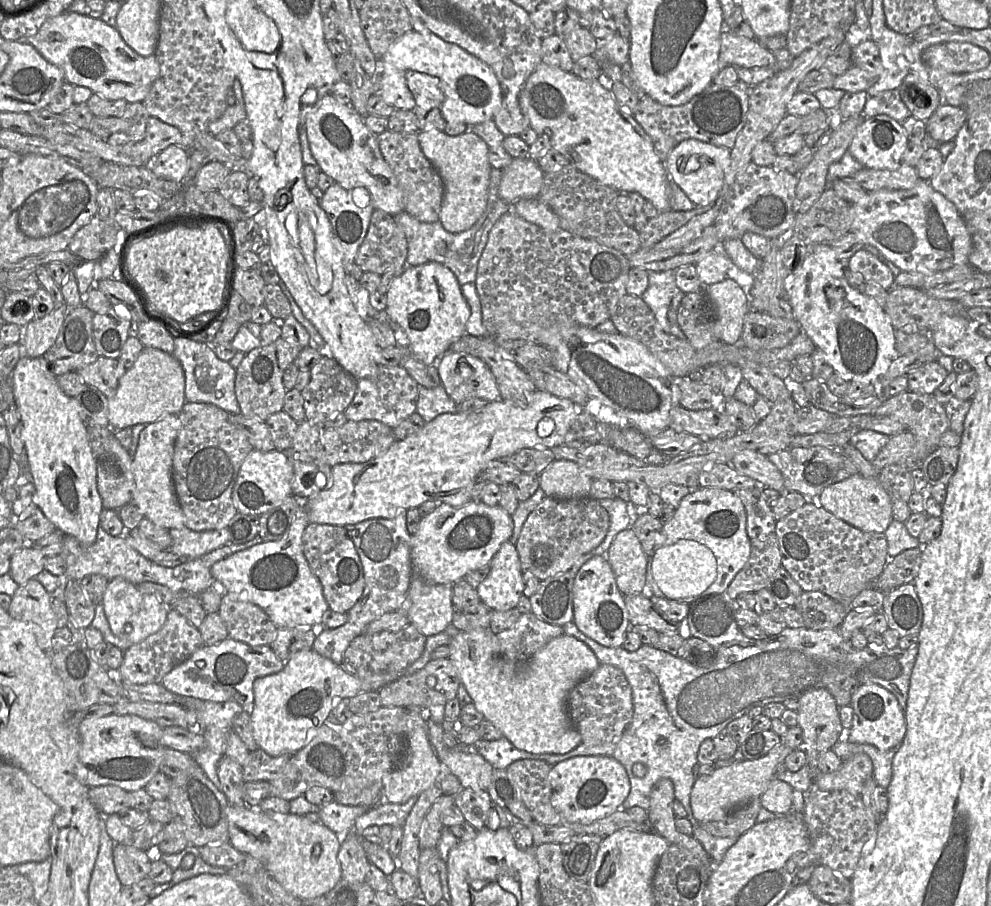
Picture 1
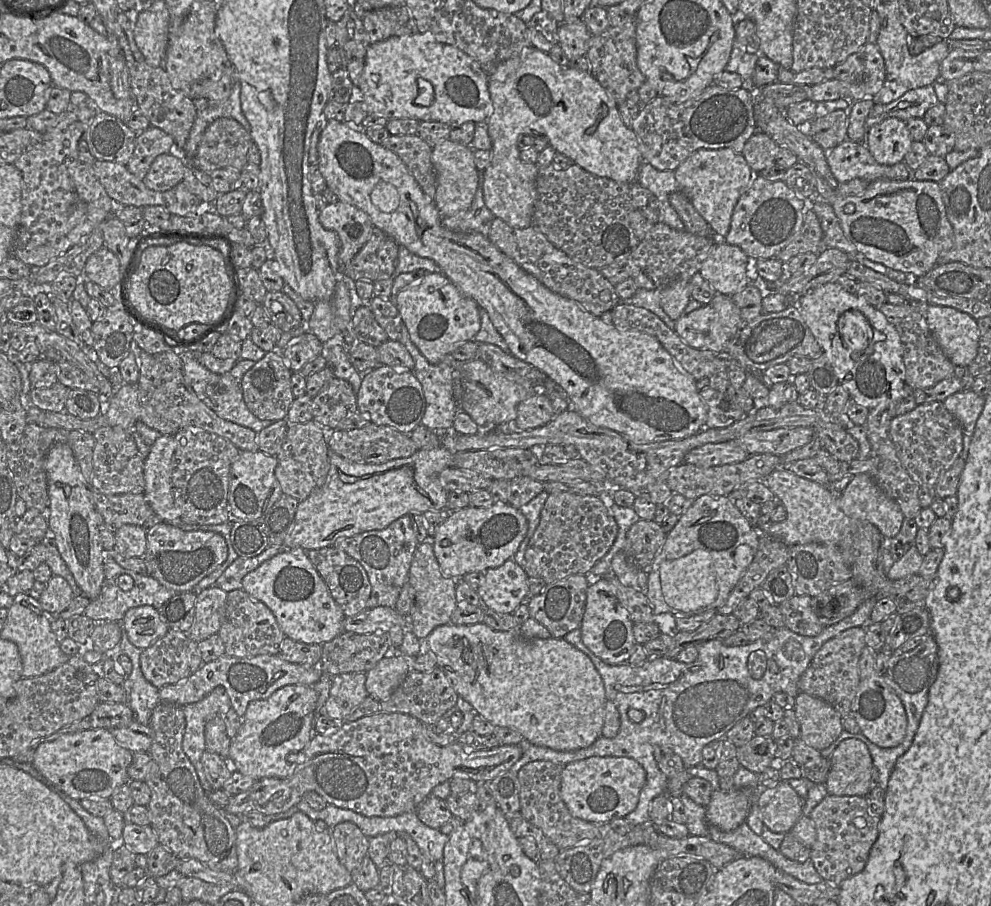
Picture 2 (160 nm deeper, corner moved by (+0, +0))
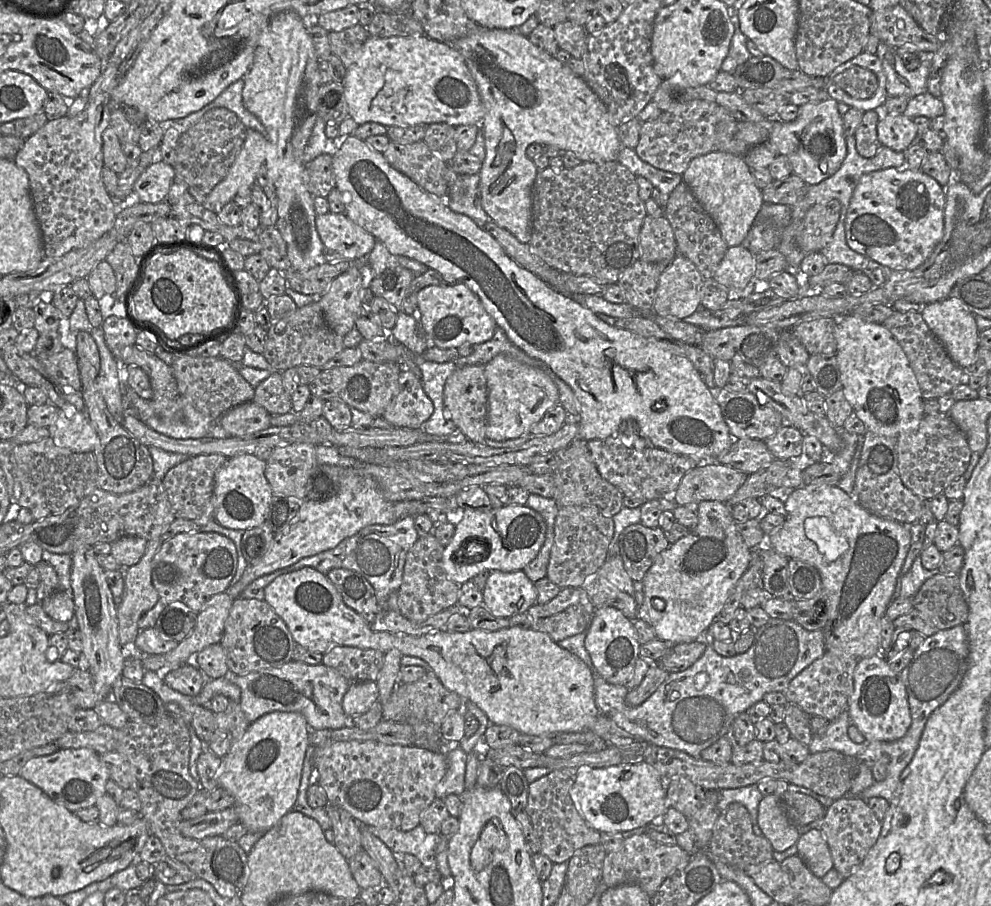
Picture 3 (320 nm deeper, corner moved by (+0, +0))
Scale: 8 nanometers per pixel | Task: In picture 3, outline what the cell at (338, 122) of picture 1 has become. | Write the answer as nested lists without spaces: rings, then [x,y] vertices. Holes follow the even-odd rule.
[[[349,135],[345,138],[340,148],[333,154],[333,172],[336,186],[346,204],[346,215],[358,226],[371,233],[377,241],[381,241],[387,249],[394,255],[406,256],[425,264],[429,269],[440,273],[443,277],[452,277],[456,283],[466,285],[481,300],[486,311],[495,320],[498,327],[504,330],[509,340],[529,357],[545,363],[553,373],[568,384],[573,390],[579,406],[579,416],[576,420],[579,426],[578,438],[586,441],[593,439],[604,439],[610,436],[618,436],[624,425],[631,423],[637,435],[641,436],[647,444],[664,449],[666,451],[688,456],[696,461],[716,461],[732,442],[733,437],[722,416],[721,408],[711,395],[702,379],[702,375],[697,371],[692,362],[673,349],[670,342],[657,340],[655,338],[645,338],[628,330],[611,326],[602,321],[597,314],[592,312],[580,302],[572,298],[573,294],[564,294],[552,288],[541,278],[520,266],[502,248],[502,246],[483,228],[479,227],[471,218],[466,215],[455,213],[446,204],[444,199],[440,199],[423,190],[415,182],[394,169],[386,160],[384,154],[371,149],[364,140],[356,136]]]

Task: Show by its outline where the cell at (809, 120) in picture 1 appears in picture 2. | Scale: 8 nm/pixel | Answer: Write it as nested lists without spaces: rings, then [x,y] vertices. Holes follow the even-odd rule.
[[[850,107],[817,116],[809,122],[798,125],[798,129],[809,136],[825,151],[831,150],[847,138]]]

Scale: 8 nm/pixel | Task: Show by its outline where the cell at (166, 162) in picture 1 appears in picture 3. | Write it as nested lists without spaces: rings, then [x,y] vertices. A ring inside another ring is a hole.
[[[159,161],[151,163],[141,173],[133,186],[140,202],[158,204],[166,201],[175,170],[170,164]]]

